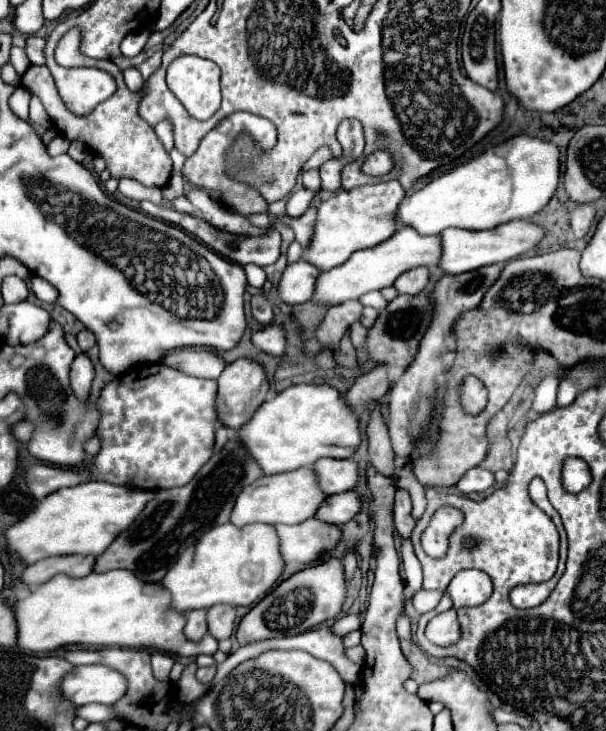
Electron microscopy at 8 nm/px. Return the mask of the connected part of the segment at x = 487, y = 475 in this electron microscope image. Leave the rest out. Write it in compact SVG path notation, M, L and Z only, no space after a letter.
M472 468L468 470L462 480L456 484L456 488L462 494L470 494L470 492L484 492L488 488L494 486L494 474L490 470L484 468Z

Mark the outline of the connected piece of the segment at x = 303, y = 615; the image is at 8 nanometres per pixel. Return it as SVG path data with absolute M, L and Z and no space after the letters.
M330 558L314 568L302 570L288 580L284 580L280 586L276 586L270 594L266 594L240 622L236 638L240 646L252 644L256 640L264 638L284 638L292 634L306 632L318 624L324 624L326 620L336 618L340 614L340 608L346 598L346 580L344 580L344 568L340 560Z

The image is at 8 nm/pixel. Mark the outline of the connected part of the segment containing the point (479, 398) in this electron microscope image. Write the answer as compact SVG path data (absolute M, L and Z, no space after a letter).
M466 378L460 386L460 394L462 394L460 398L462 406L470 414L478 414L486 406L486 388L480 386L476 378Z

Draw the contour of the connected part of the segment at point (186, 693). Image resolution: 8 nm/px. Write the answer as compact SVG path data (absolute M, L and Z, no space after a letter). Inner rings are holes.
M196 663L186 666L178 682L179 699L184 703L191 703L206 692L206 685L198 682L196 678L197 669Z

